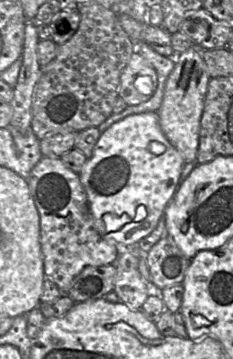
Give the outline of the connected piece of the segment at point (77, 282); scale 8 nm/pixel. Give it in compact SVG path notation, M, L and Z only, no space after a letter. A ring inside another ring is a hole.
M114 264L86 266L73 280L67 296L75 303L103 298L114 290L116 273Z

